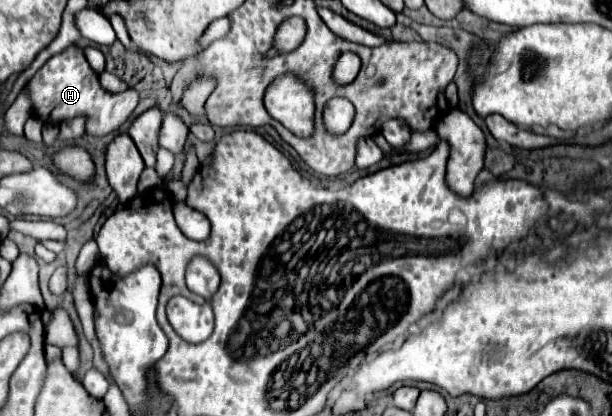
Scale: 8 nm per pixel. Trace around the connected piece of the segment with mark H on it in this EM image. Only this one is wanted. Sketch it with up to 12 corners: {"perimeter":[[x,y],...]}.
{"perimeter":[[83,50],[49,58],[25,86],[45,124],[121,128],[139,92],[107,92]]}

